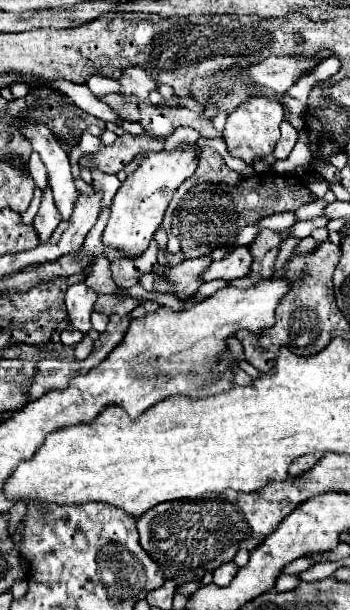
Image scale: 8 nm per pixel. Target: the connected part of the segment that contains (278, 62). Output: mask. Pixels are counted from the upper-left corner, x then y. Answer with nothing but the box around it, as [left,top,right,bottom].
[243,57,321,95]

